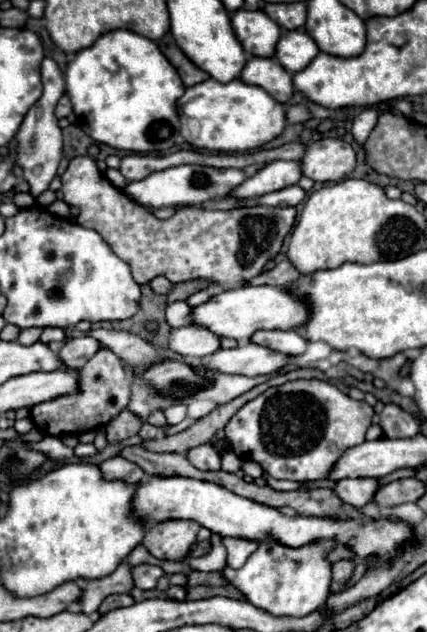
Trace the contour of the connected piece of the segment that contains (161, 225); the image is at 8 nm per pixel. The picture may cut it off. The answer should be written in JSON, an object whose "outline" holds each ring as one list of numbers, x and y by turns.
{"outline":[[89,156,73,158,61,176,61,182,65,202,75,204,81,210,77,224,99,232,111,250,131,266,135,280,165,276,177,284,203,278,221,290,245,286,263,272,269,260,279,254,283,238,291,232,297,216,295,208,269,206,237,208,227,212,183,208,171,218,159,220,115,188]]}

